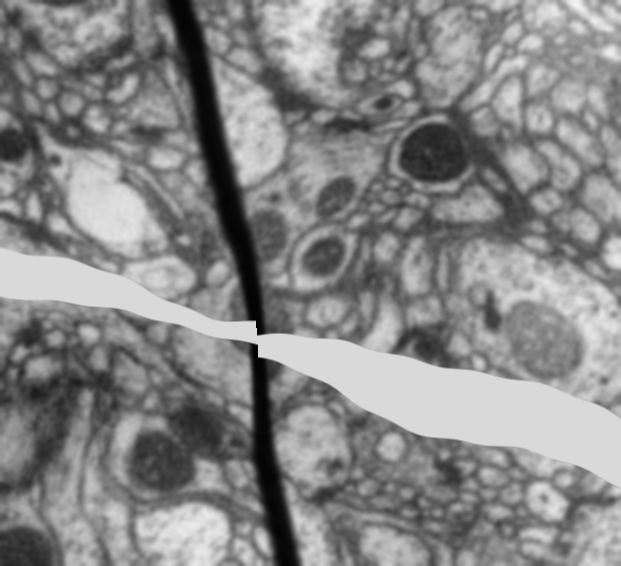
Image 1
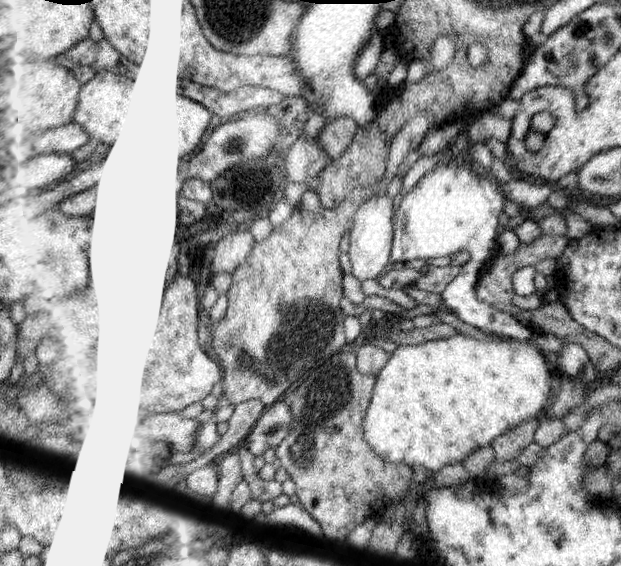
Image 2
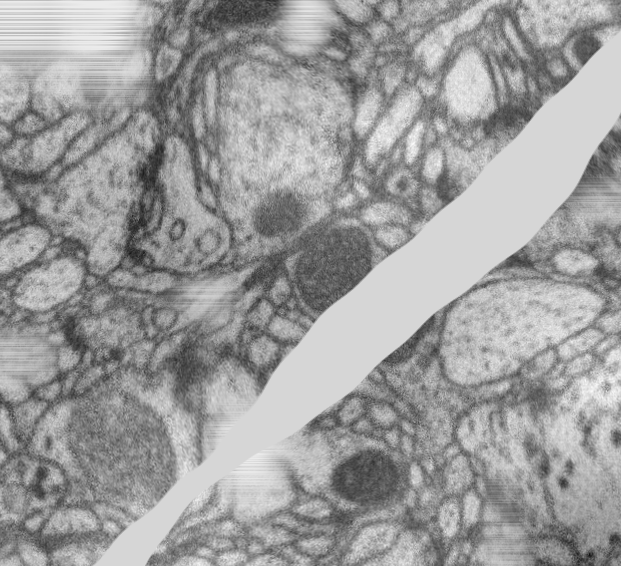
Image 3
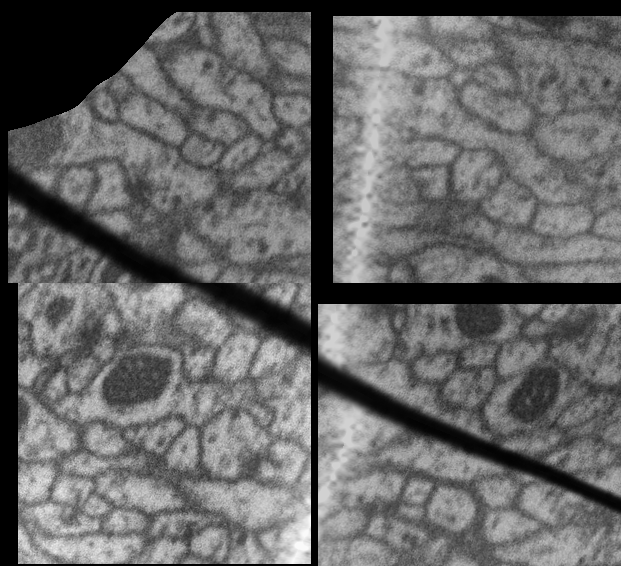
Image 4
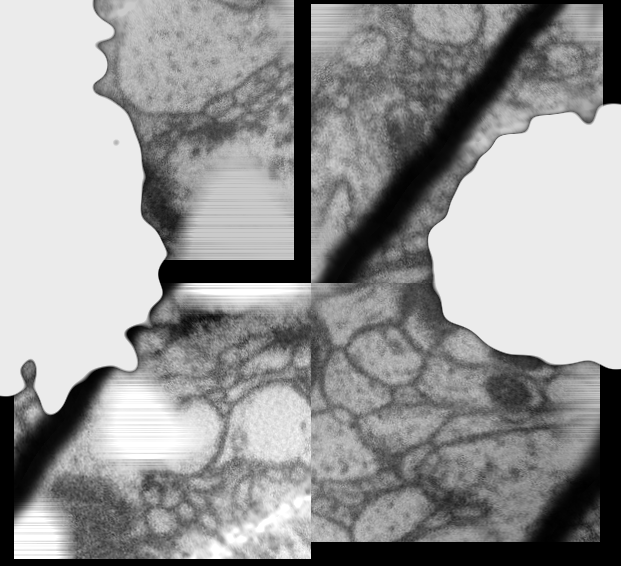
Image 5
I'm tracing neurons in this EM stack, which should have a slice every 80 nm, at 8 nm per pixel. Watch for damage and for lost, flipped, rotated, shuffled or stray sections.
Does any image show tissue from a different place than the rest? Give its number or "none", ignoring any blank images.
4

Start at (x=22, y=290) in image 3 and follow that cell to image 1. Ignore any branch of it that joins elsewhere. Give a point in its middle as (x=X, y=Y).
(x=397, y=552)

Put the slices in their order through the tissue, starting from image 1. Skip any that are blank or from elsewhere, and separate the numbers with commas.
1, 2, 5, 3

